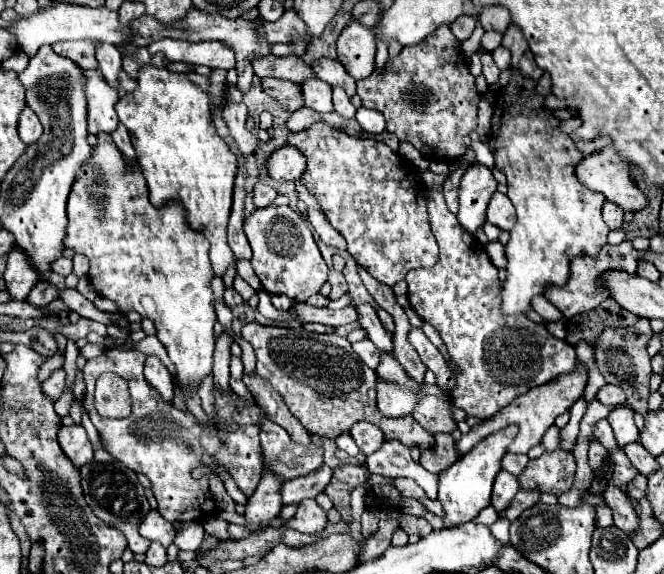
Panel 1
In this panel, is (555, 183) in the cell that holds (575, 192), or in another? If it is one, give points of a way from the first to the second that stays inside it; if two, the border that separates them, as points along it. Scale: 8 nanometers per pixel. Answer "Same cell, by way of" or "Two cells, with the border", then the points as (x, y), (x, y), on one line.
Same cell, by way of (565, 193)

